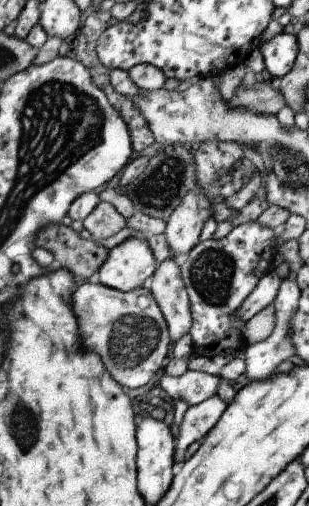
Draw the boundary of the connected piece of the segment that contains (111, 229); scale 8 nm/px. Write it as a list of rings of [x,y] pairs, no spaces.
[[[97,202],[91,213],[82,219],[82,226],[95,240],[112,236],[125,226],[124,218],[108,202]]]

